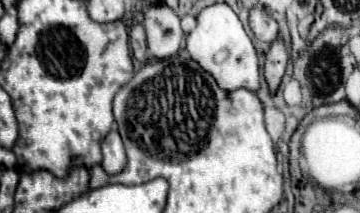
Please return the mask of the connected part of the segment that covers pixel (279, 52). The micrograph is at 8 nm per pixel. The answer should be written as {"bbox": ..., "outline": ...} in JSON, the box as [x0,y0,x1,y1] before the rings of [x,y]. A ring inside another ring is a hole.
{"bbox":[263,38,289,92],"outline":[[[277,38],[265,54],[265,68],[263,68],[263,74],[265,74],[265,80],[267,80],[271,92],[275,92],[277,86],[281,84],[287,62],[289,62],[289,54],[287,54],[285,42],[281,38]]]}

